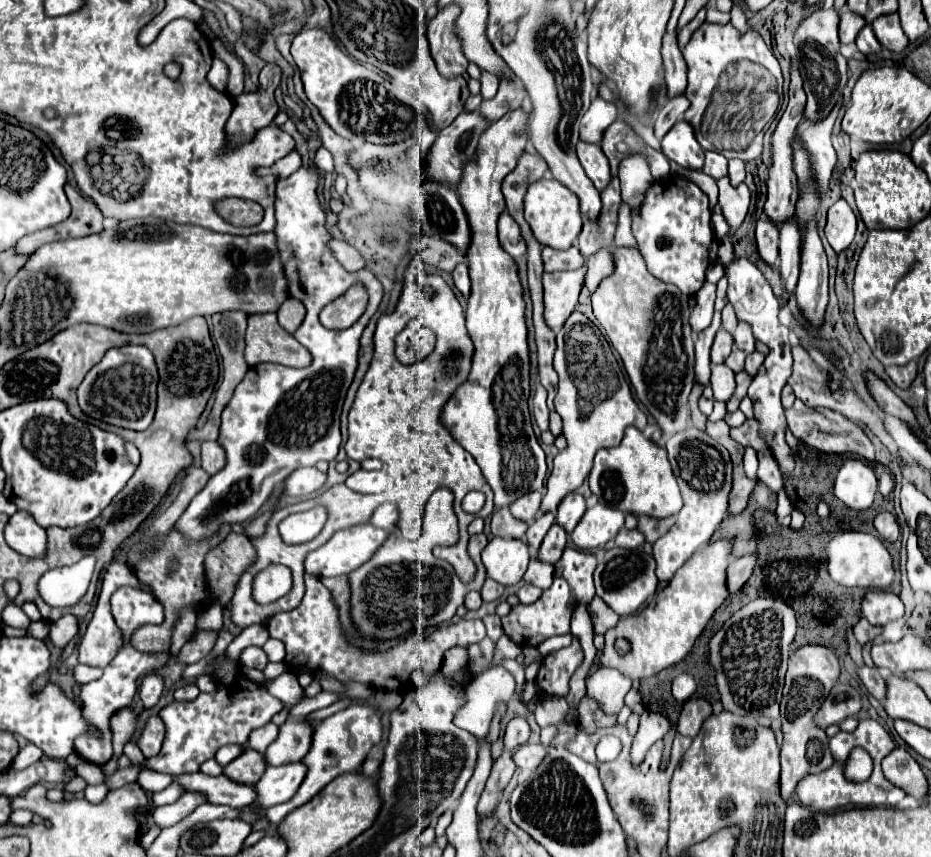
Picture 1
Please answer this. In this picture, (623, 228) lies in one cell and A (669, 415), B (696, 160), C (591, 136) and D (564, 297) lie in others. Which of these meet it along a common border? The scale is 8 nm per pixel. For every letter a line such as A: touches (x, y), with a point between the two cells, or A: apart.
A: touches (626, 246)
B: apart
C: apart
D: apart

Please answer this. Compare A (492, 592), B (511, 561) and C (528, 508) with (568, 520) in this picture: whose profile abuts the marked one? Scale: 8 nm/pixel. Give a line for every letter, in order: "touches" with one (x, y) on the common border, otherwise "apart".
A: apart
B: apart
C: apart

